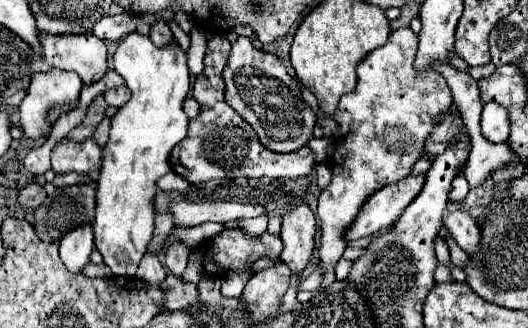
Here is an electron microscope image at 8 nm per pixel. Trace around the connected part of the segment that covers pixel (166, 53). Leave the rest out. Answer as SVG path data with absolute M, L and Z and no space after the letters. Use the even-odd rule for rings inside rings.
M137 31L126 35L114 53L114 71L124 77L132 97L112 117L110 139L96 187L94 245L112 273L120 277L136 275L154 231L152 195L158 191L156 179L170 171L168 155L188 131L188 115L182 109L190 91L190 71L186 63L186 51L176 39L164 47L156 47L148 35Z

